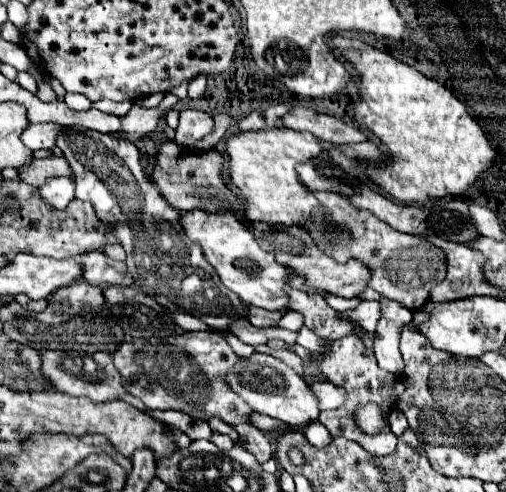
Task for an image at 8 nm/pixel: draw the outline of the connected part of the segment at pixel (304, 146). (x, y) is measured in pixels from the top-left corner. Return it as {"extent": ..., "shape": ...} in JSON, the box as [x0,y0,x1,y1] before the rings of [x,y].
{"extent":[224,127,324,225],"shape":[[[286,127],[240,131],[230,135],[226,139],[224,155],[228,157],[228,177],[240,191],[244,201],[244,217],[250,221],[284,225],[304,223],[314,209],[320,209],[320,203],[308,191],[304,191],[304,185],[298,181],[294,167],[296,163],[310,161],[322,151],[324,145],[318,139],[314,139],[314,135]]]}

